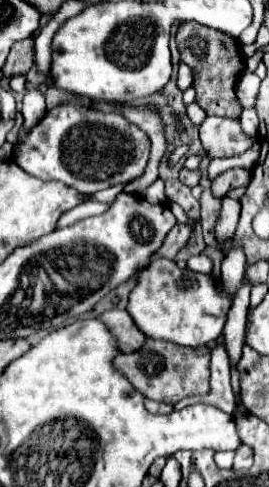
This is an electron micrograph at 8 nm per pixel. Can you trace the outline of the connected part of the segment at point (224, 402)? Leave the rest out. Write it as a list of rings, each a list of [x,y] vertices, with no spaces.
[[[220,342],[212,348],[212,364],[210,364],[210,370],[212,370],[212,378],[210,378],[210,394],[206,396],[194,396],[194,398],[184,398],[180,400],[174,410],[182,410],[186,406],[192,406],[192,404],[210,404],[210,406],[216,406],[220,410],[224,410],[226,414],[232,414],[234,412],[234,402],[236,402],[236,396],[232,392],[232,386],[230,386],[230,358],[228,358],[228,350],[226,350],[226,344]]]

